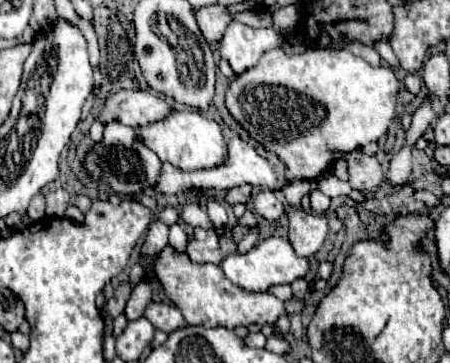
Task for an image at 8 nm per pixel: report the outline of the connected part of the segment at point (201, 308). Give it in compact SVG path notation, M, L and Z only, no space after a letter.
M169 246L163 248L159 254L159 270L155 270L155 274L163 284L171 302L181 310L189 326L205 326L205 328L223 326L227 330L233 330L237 326L249 326L253 322L263 326L263 324L275 324L277 318L285 312L283 302L277 300L273 294L245 292L227 280L221 266L193 264L187 254L179 254Z

